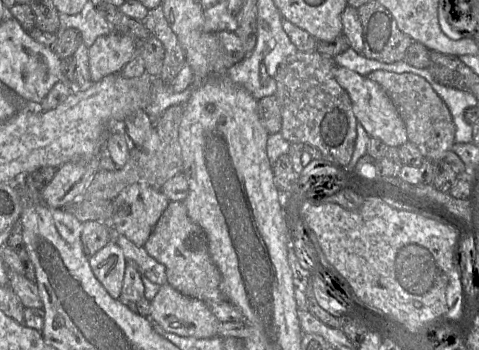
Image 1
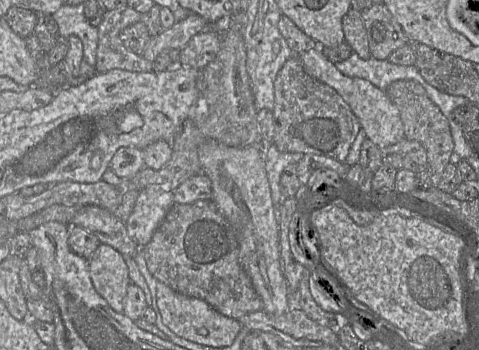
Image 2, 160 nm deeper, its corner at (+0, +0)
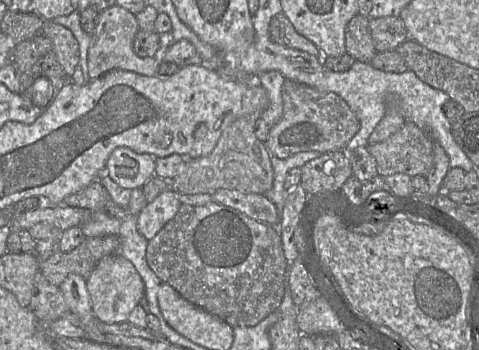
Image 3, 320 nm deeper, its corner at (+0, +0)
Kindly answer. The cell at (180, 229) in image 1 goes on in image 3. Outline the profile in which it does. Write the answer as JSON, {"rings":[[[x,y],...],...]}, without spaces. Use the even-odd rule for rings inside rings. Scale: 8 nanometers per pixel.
{"rings":[[[209,202],[203,206],[182,204],[174,216],[157,234],[148,242],[146,261],[152,271],[162,282],[172,286],[183,298],[208,313],[220,318],[232,327],[252,327],[276,311],[280,306],[287,288],[288,264],[284,255],[279,225],[271,226],[256,221],[234,208]]]}

